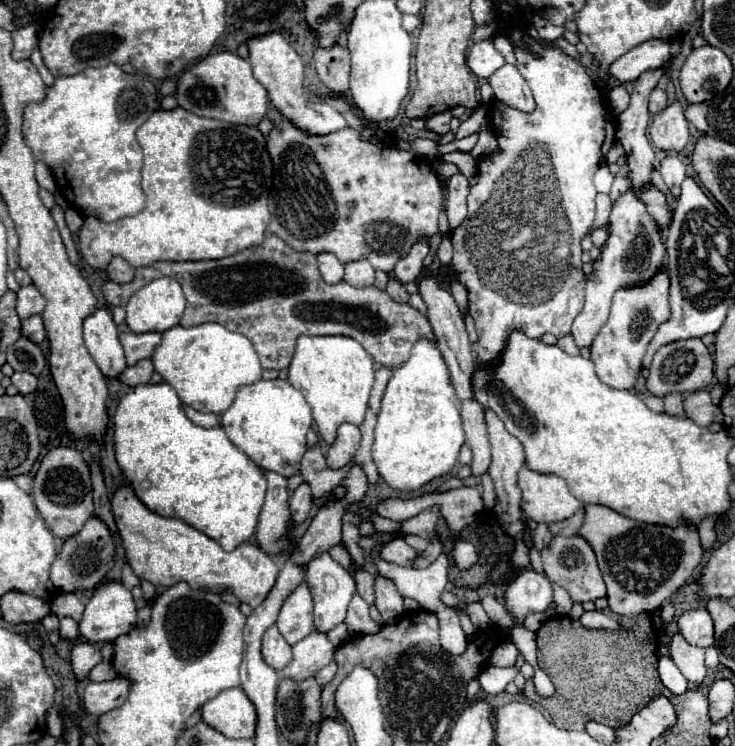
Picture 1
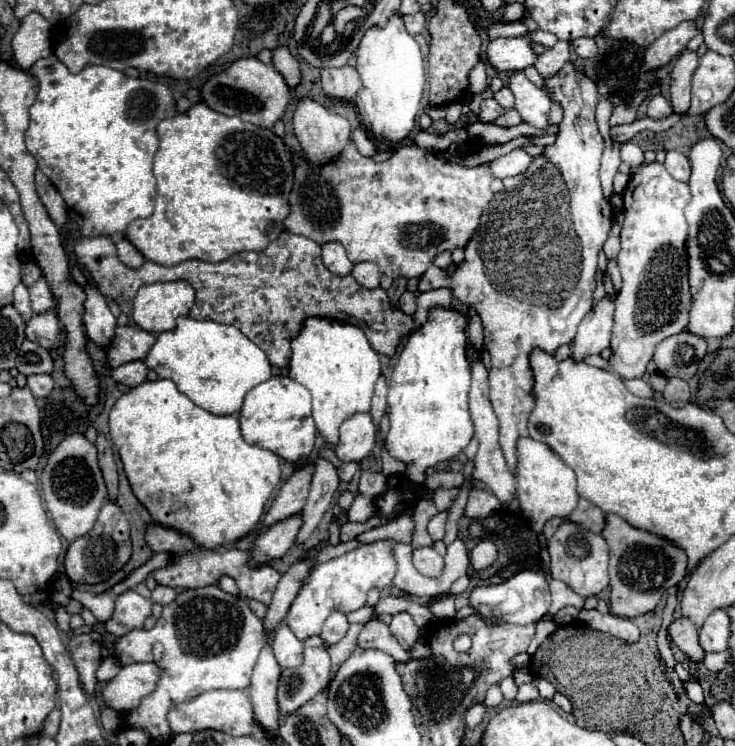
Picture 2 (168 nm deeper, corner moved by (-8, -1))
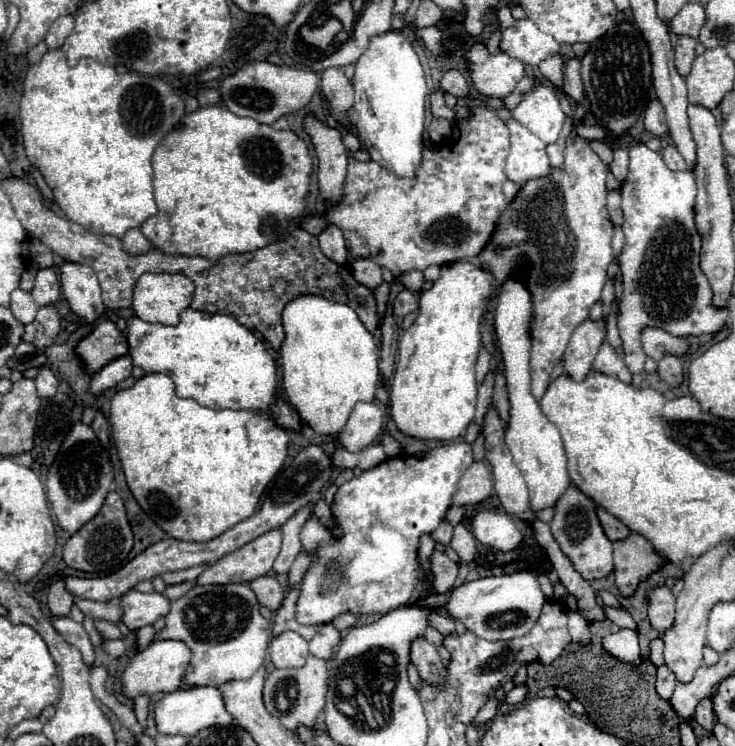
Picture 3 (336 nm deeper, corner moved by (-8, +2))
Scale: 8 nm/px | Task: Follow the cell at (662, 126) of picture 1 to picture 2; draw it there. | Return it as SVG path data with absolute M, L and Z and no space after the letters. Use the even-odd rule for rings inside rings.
M683 49L671 71L671 105L675 113L685 113L691 101L691 77L697 69L697 53Z

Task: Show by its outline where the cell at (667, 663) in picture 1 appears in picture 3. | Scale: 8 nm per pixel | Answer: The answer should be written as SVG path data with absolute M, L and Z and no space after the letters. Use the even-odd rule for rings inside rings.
M703 698L699 704L697 704L697 710L695 710L695 716L693 716L705 730L711 730L713 728L713 704L709 698Z

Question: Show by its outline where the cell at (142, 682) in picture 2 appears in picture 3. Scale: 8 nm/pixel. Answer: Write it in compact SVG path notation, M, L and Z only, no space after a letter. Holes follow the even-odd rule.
M161 640L149 644L145 650L137 652L131 664L123 672L123 696L125 698L137 698L137 696L151 696L155 692L175 692L183 688L183 674L185 666L189 664L189 648L183 642L173 640Z

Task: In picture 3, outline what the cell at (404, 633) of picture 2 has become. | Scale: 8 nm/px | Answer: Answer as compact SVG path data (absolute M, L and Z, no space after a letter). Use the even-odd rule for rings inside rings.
M415 638L411 644L411 662L417 666L423 682L433 686L445 686L445 666L435 650L425 638Z

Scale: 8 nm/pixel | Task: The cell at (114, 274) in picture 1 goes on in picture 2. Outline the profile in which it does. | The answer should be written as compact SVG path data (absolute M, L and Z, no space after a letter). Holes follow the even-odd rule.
M121 237L119 241L117 241L117 255L119 255L119 259L127 265L127 267L133 267L133 269L137 269L137 267L141 267L143 263L145 263L145 257L133 247L133 243L131 241L127 241L125 237Z

